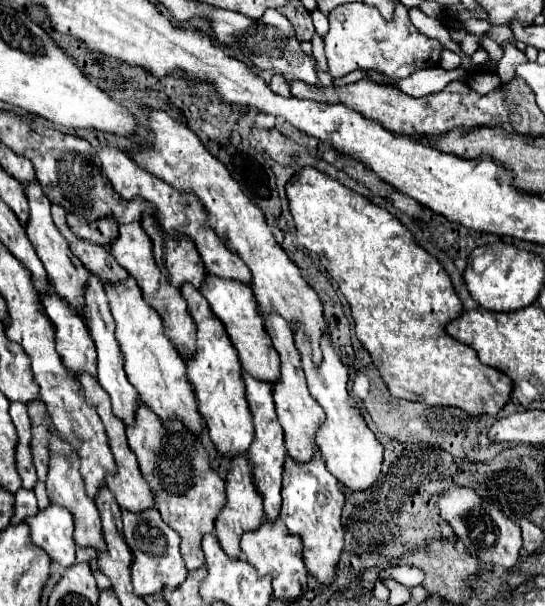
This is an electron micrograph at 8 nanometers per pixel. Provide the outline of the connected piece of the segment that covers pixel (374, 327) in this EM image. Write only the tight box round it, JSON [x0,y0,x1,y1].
[286,166,512,416]

